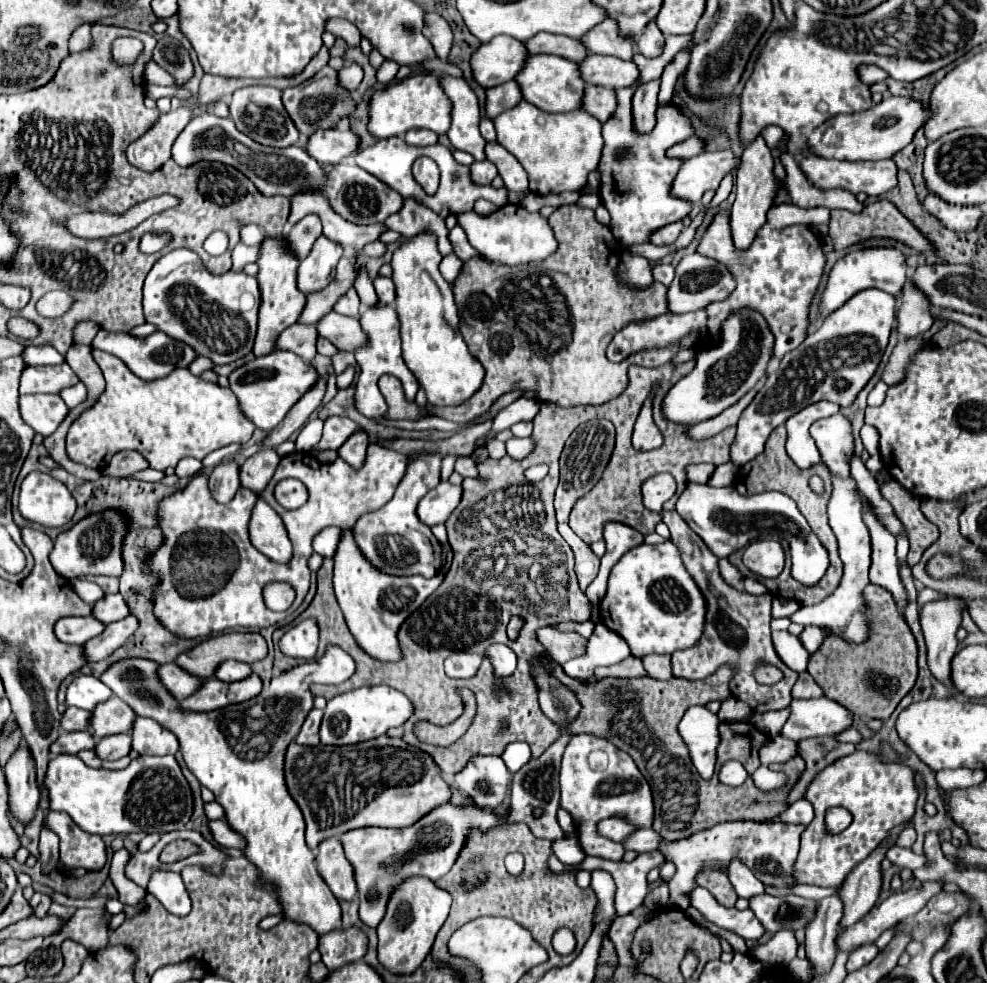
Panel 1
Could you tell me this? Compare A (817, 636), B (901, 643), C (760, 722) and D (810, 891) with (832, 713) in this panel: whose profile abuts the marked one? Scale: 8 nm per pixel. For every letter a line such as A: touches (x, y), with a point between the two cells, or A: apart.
A: apart
B: touches (838, 703)
C: touches (786, 721)
D: apart

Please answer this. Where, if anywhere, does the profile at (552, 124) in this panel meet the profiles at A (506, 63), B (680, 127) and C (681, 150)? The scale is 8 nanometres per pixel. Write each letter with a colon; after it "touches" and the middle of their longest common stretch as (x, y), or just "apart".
A: apart
B: touches (603, 144)
C: apart

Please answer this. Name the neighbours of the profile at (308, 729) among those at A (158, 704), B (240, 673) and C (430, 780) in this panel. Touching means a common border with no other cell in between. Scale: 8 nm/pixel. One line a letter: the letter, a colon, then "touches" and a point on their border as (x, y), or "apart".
A: touches (303, 723)
B: apart
C: touches (306, 745)

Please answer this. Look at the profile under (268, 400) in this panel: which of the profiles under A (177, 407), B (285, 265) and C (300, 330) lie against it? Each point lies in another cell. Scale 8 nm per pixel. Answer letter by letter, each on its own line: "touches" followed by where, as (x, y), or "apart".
A: touches (241, 408)
B: touches (265, 355)
C: touches (293, 353)

